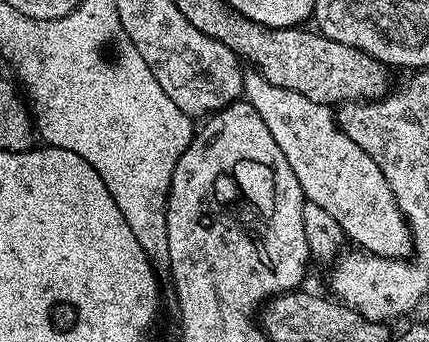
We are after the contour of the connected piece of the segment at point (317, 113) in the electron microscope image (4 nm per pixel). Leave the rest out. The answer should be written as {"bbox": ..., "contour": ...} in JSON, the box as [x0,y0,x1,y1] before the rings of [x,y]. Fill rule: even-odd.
{"bbox":[243,70,413,259],"contour":[[[247,70],[243,79],[243,98],[248,102],[265,122],[274,136],[279,149],[285,154],[298,183],[302,186],[305,200],[329,213],[334,221],[338,221],[341,231],[349,240],[353,239],[359,250],[367,251],[383,259],[408,259],[413,254],[412,228],[398,209],[393,190],[386,181],[378,164],[360,145],[355,145],[350,137],[346,137],[335,121],[335,112],[329,104],[314,102],[300,93],[291,92],[271,85],[265,78],[253,70]]]}

